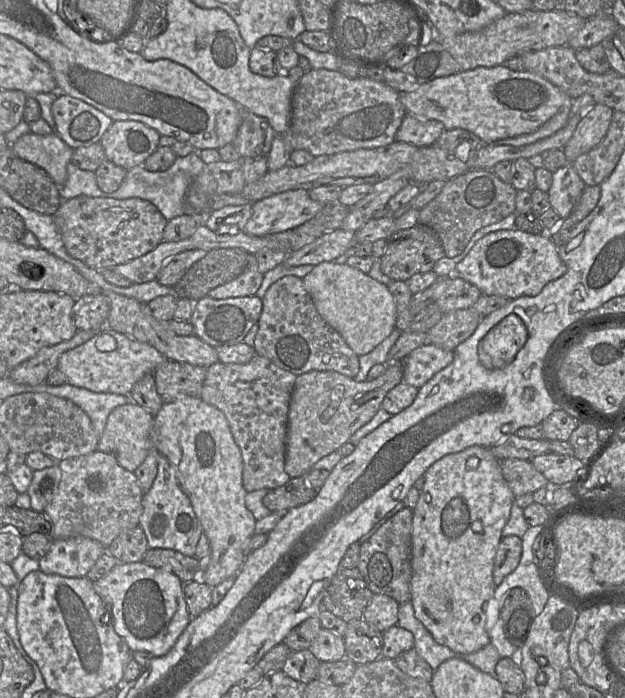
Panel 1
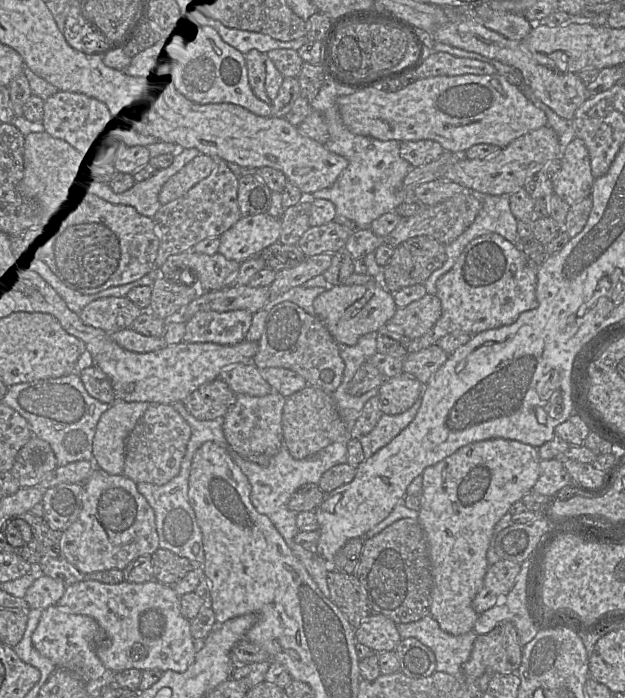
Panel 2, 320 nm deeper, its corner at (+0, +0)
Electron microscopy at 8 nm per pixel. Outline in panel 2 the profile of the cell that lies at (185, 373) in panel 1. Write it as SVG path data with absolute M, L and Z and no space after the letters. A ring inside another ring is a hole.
M217 378L199 386L183 400L183 404L197 420L214 420L223 418L235 399L236 394Z

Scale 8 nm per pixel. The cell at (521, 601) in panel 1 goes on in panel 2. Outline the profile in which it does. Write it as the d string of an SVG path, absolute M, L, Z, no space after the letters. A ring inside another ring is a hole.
M498 623L489 633L478 635L471 656L464 663L465 676L481 678L486 672L516 673L522 659L522 647L515 625Z

